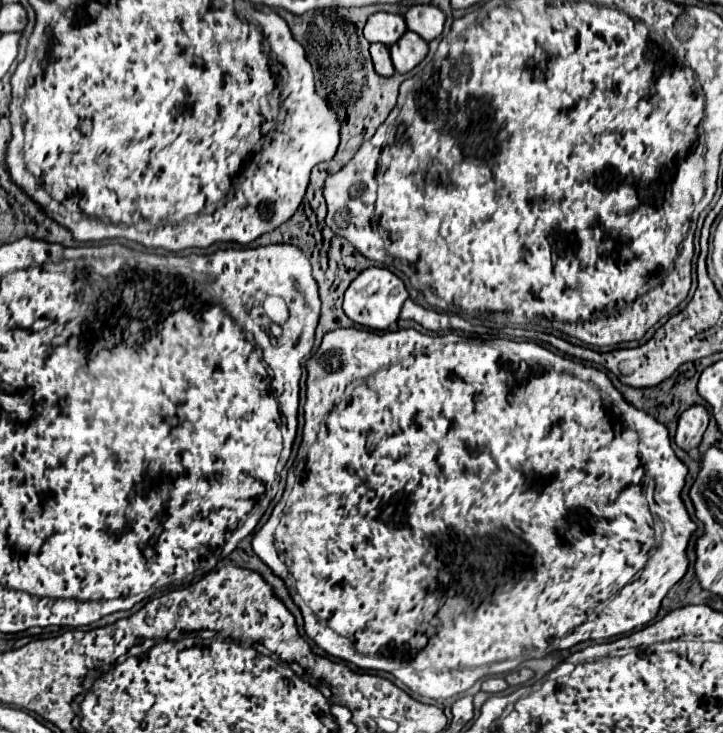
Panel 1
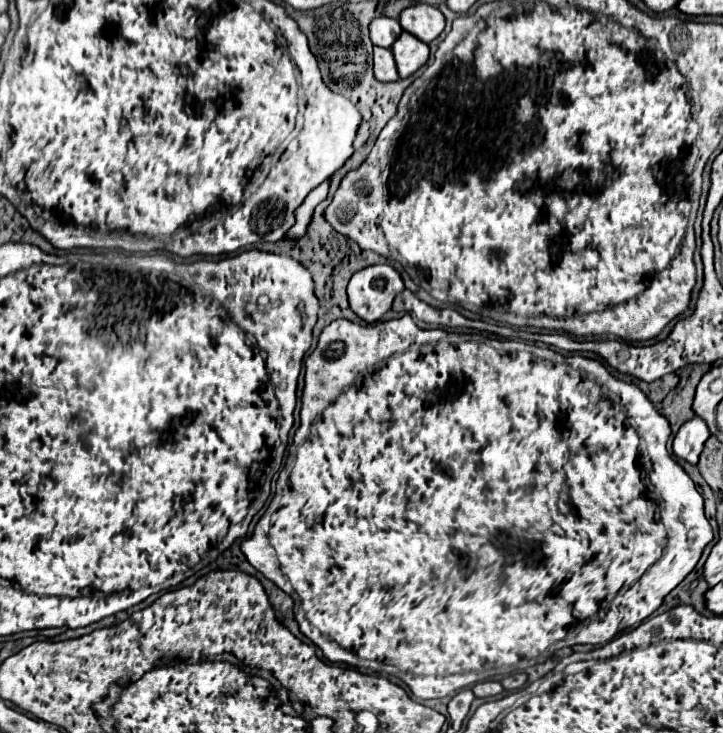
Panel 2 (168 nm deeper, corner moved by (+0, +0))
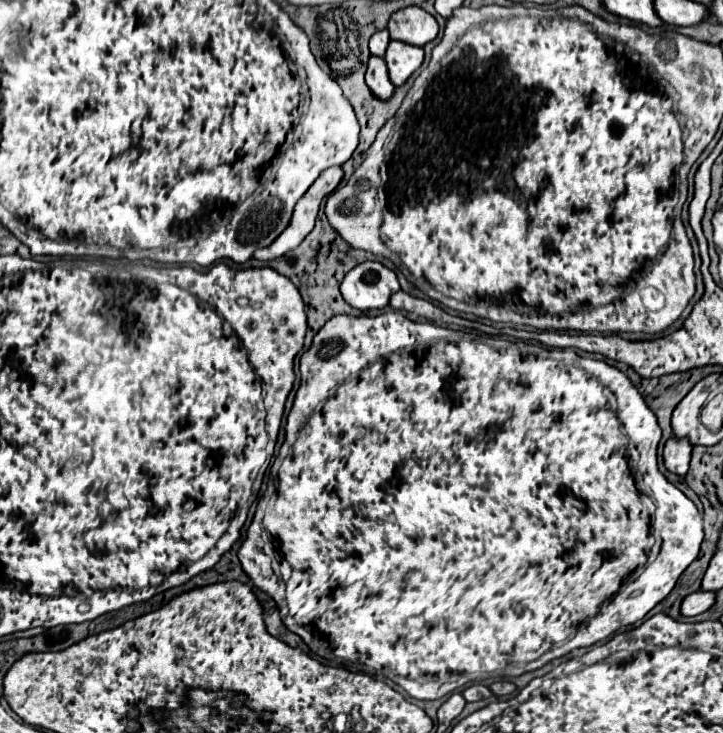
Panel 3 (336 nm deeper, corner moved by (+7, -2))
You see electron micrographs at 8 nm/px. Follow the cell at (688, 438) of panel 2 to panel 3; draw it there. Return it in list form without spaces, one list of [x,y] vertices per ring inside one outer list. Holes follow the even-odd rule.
[[[667,440],[663,448],[663,464],[669,472],[677,476],[685,476],[689,470],[689,458],[691,458],[691,444],[683,440]]]

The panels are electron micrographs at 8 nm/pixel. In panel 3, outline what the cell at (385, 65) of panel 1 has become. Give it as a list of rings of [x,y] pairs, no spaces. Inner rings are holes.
[[[371,56],[369,58],[369,66],[365,72],[365,84],[369,86],[371,94],[379,100],[389,100],[395,92],[395,86],[389,82],[389,74],[387,74],[387,66],[383,58]]]

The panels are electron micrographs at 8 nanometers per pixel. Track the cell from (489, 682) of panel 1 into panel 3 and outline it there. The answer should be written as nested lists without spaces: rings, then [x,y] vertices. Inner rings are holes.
[[[473,684],[473,686],[465,688],[465,692],[463,692],[463,698],[467,702],[475,702],[475,700],[489,698],[489,696],[491,696],[491,690],[487,686],[483,686],[483,684]]]

